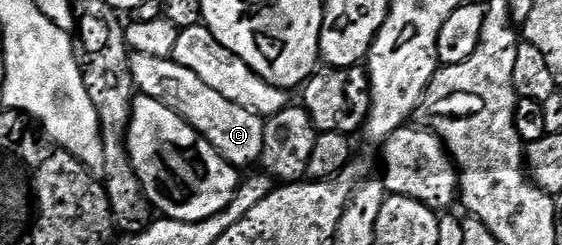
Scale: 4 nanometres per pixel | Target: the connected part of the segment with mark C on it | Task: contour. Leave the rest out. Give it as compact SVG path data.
M135 53L131 56L132 82L135 90L146 97L154 97L162 101L174 113L178 113L194 128L226 162L237 169L245 169L255 164L262 153L262 137L264 136L265 116L250 113L250 109L242 109L242 105L234 105L234 101L226 101L222 93L210 89L198 73L190 73L173 59L146 57L146 53Z

